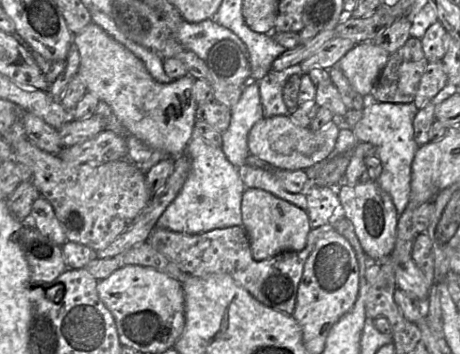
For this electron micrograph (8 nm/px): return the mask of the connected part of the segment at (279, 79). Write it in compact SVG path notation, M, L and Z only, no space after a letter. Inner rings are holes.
M292 70L270 71L258 81L264 117L289 115L283 101L283 87L291 73Z

